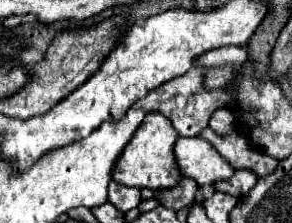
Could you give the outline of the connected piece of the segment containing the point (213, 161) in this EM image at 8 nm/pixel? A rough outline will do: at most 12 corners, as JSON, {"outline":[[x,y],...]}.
{"outline":[[178,137],[180,173],[208,187],[236,171],[208,141]]}

